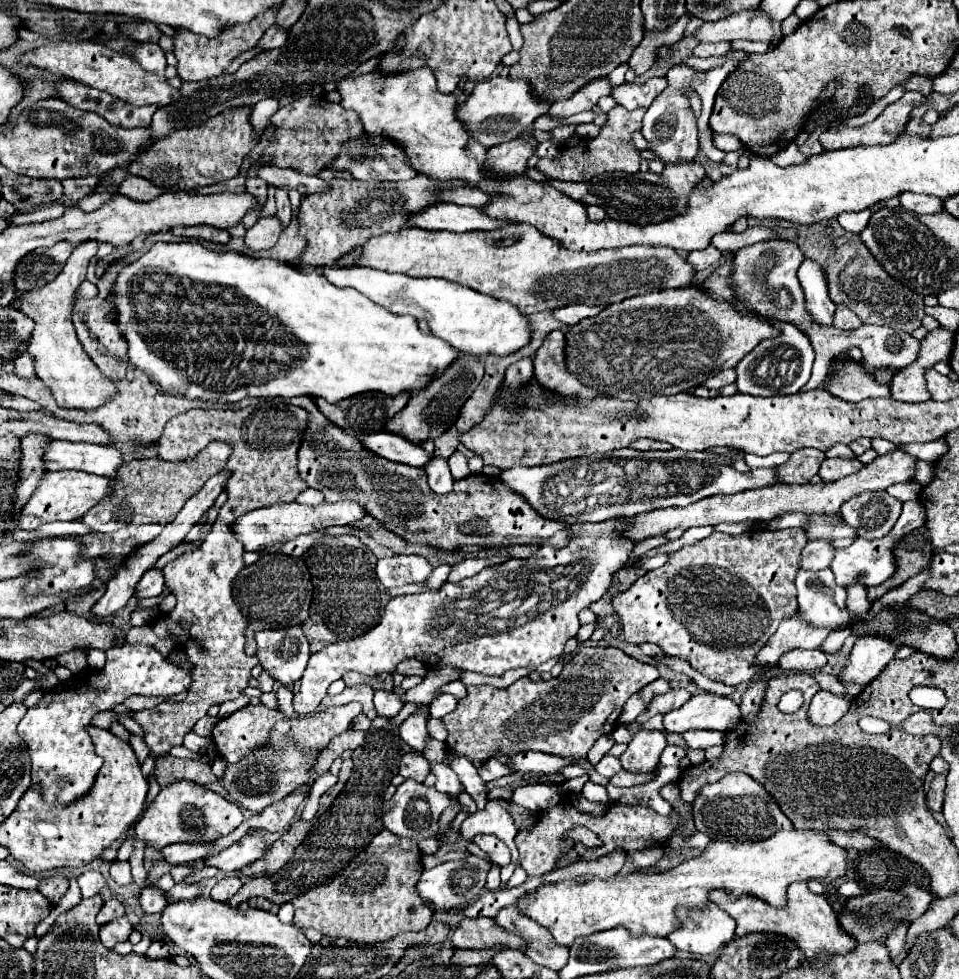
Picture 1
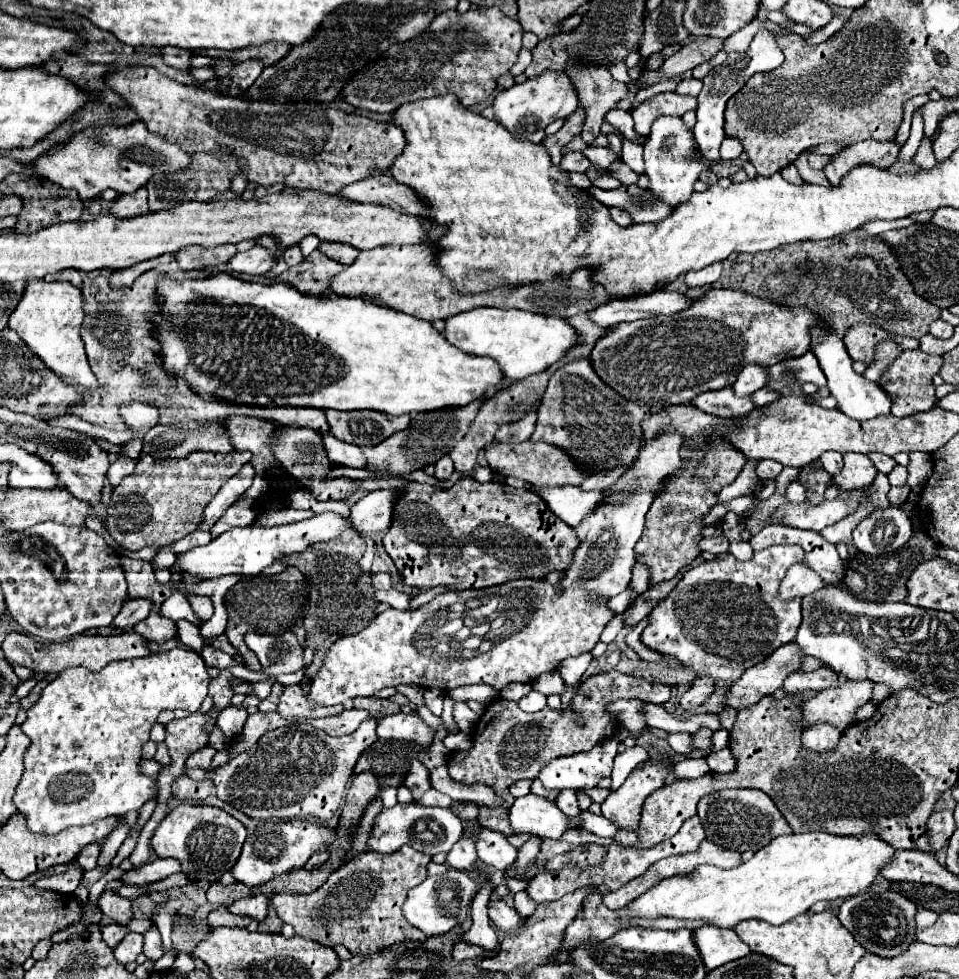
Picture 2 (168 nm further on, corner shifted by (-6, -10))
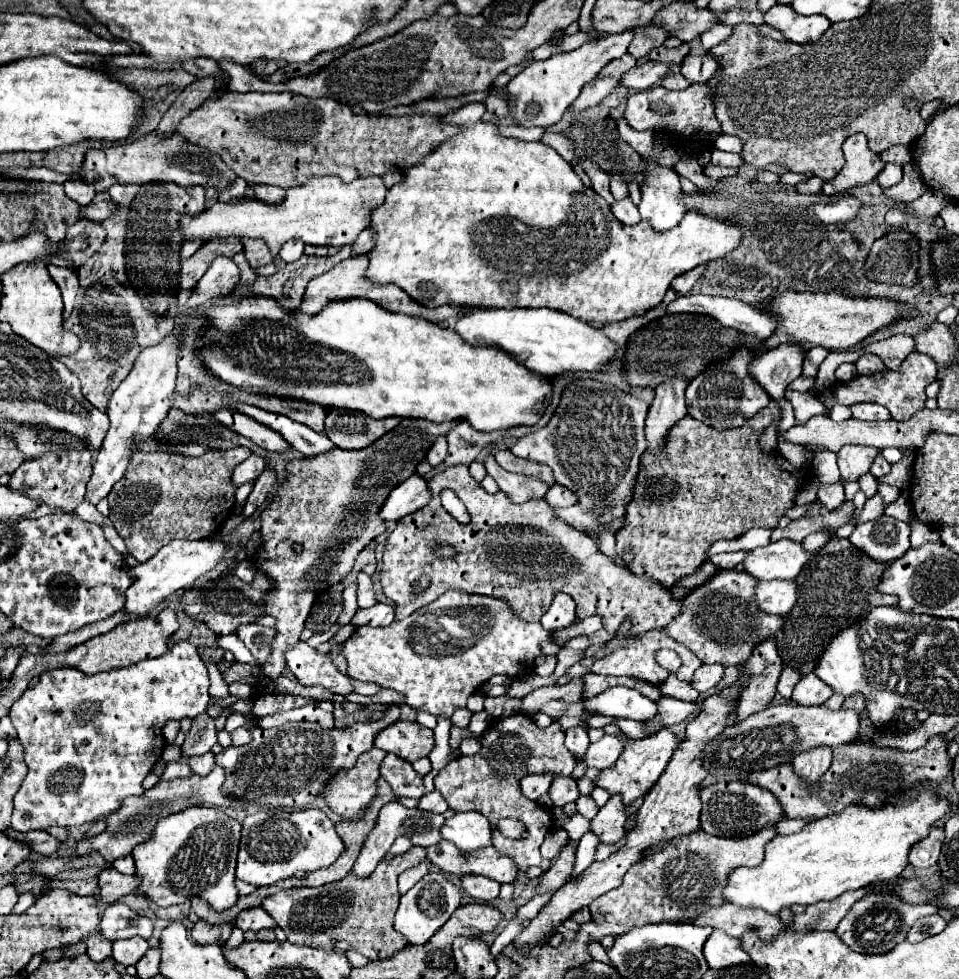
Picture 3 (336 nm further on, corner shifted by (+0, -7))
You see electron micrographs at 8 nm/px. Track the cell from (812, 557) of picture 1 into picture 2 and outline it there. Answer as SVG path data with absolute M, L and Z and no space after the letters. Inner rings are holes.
M795 563L787 571L785 579L781 581L779 593L781 593L781 599L805 597L805 595L821 589L823 585L825 585L823 579L811 567L805 567L805 563Z

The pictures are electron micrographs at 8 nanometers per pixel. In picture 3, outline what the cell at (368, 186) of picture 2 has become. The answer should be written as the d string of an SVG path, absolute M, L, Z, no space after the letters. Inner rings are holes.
M363 230L361 236L357 236L357 242L351 246L353 254L351 256L361 256L367 254L373 248L373 232L371 230Z

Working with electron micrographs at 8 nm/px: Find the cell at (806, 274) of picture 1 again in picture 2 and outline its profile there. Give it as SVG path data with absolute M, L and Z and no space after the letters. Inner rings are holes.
M821 321L821 323L813 325L809 329L809 335L813 339L811 351L819 359L819 365L823 369L825 377L827 377L827 387L831 391L831 397L837 399L837 409L839 411L843 411L847 417L857 419L857 421L867 421L867 419L873 419L877 415L885 415L885 413L891 411L889 393L881 385L869 381L867 377L853 371L853 359L845 351L843 339L835 333L835 329L827 321Z

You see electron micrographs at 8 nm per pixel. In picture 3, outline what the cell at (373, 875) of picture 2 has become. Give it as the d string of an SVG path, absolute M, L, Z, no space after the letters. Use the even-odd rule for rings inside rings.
M417 846L407 852L407 856L403 854L395 860L383 860L369 878L355 878L353 874L347 874L341 882L335 884L277 892L263 900L261 908L271 918L275 918L281 930L285 930L291 944L335 952L355 950L369 960L385 960L407 946L405 936L393 928L393 916L401 898L397 890L397 876L407 868L423 862L423 856L425 850Z

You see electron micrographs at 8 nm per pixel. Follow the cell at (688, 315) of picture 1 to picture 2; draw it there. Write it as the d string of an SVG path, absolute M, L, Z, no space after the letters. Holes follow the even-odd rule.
M711 289L703 297L693 299L685 311L677 315L657 315L653 319L619 323L609 329L591 351L593 371L621 397L641 405L663 409L665 405L683 405L705 391L729 387L745 365L771 365L785 357L799 357L811 349L809 327L819 321L819 315L803 307L781 307L765 299L747 295L735 289Z

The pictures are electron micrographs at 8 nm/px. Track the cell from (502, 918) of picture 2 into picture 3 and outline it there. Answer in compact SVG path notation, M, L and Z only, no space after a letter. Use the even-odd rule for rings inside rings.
M463 876L461 878L461 888L475 900L485 900L491 902L499 896L499 882L489 880L485 876Z

